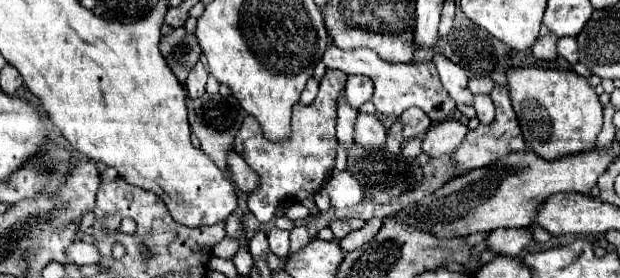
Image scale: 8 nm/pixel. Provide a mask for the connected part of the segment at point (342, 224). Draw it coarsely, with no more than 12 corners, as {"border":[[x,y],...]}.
{"border":[[336,220],[330,230],[340,240],[364,226],[364,220]]}

